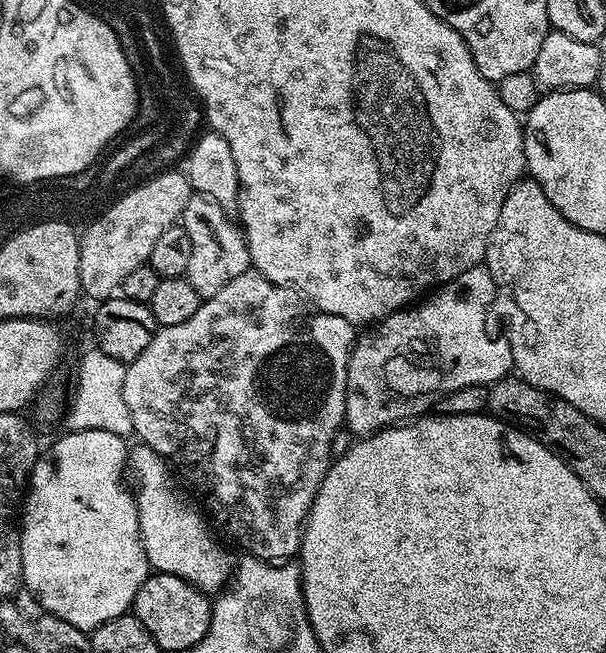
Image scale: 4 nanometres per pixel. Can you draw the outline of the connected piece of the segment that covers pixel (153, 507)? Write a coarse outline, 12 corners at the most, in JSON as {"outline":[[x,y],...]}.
{"outline":[[137,443],[140,540],[149,565],[205,594],[234,560],[168,461]]}

